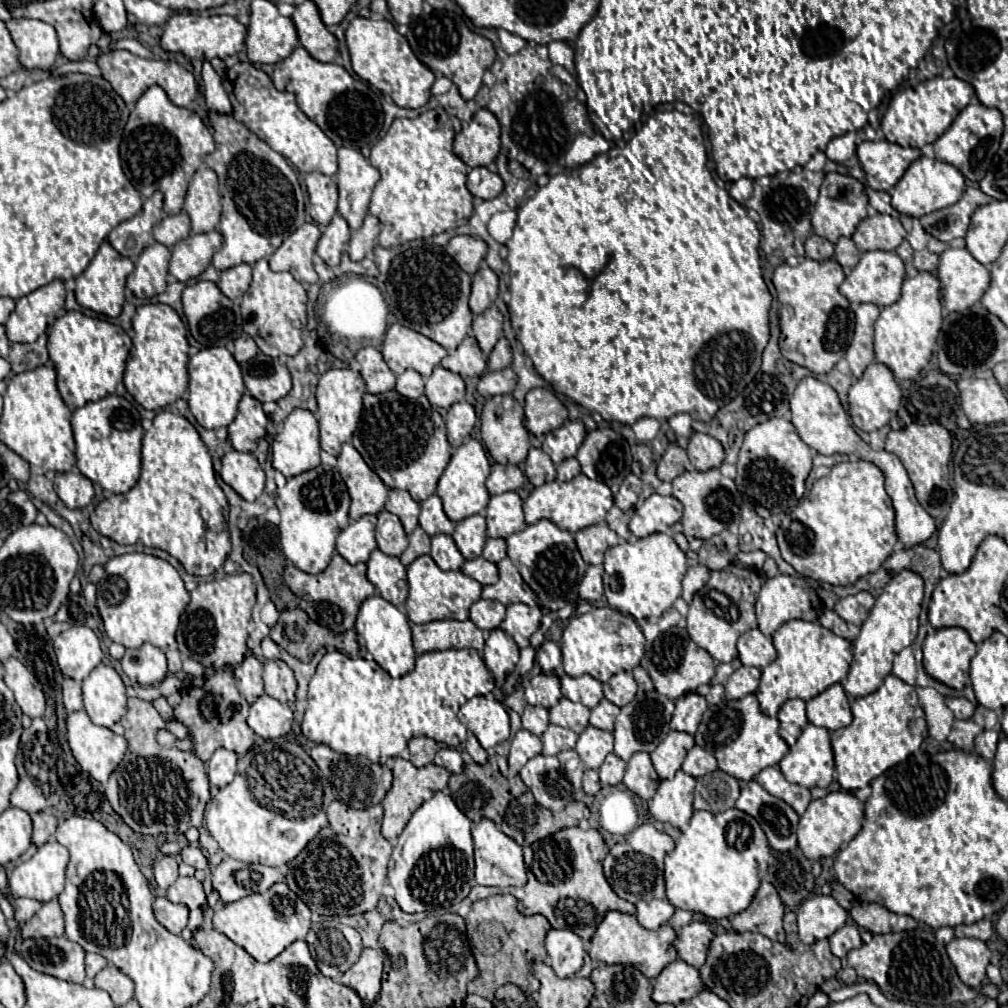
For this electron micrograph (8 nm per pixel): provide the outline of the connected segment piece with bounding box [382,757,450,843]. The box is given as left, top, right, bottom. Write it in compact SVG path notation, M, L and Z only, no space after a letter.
M396 757L394 759L394 783L392 783L392 789L386 793L382 805L384 805L384 821L382 821L382 835L394 843L396 837L404 831L406 823L410 821L412 813L424 803L428 801L434 793L442 791L444 787L448 787L448 777L450 773L444 769L444 767L438 767L438 765L426 765L426 767L414 767L410 761L402 759L402 757Z

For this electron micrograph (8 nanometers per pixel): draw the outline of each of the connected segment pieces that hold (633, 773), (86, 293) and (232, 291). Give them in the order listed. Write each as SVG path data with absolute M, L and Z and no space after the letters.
M648 753L632 755L626 767L626 773L624 773L624 785L632 793L636 793L640 799L650 801L658 789L658 783L660 779L652 767L650 755Z
M104 241L96 253L96 257L90 261L86 271L76 277L76 301L92 309L96 313L108 315L108 317L118 317L122 311L124 303L124 287L126 287L126 277L134 271L134 265L128 257L122 257L108 241Z
M242 263L242 265L236 265L236 267L230 267L226 271L220 273L220 281L218 281L218 287L220 291L232 299L232 301L240 301L240 297L248 291L250 287L250 279L252 279L252 269L250 265Z

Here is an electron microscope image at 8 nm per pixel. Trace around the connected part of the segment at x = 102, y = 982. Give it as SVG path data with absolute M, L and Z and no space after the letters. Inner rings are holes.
M108 965L106 969L102 969L96 977L94 977L94 985L98 989L108 991L108 995L112 997L116 1007L126 1005L132 997L134 997L134 985L132 981L122 975L122 971L118 971L114 965Z

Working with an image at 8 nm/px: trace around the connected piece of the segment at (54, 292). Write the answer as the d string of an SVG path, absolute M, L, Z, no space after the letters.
M52 281L16 301L16 309L4 323L6 335L14 343L34 343L54 323L64 307L64 283Z

